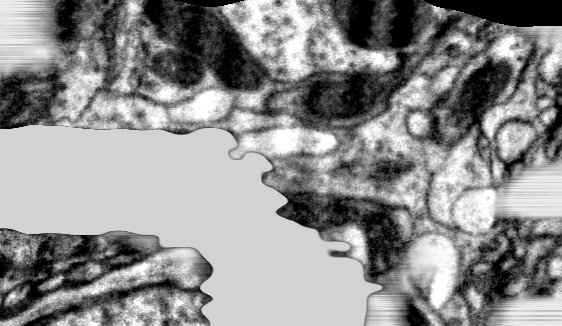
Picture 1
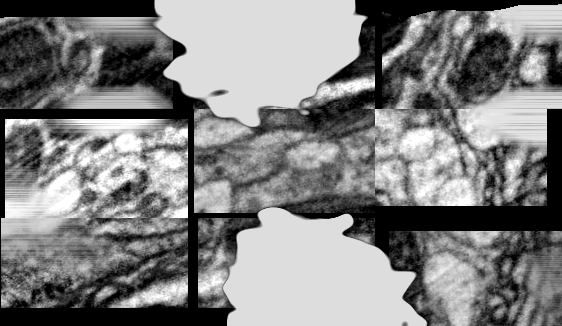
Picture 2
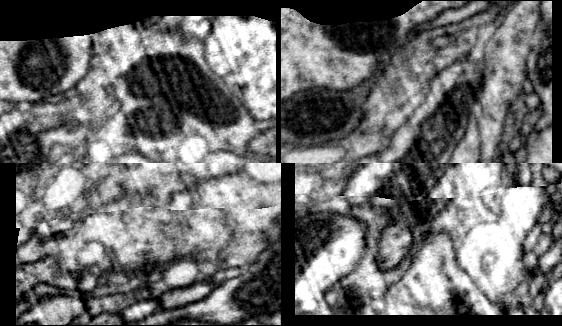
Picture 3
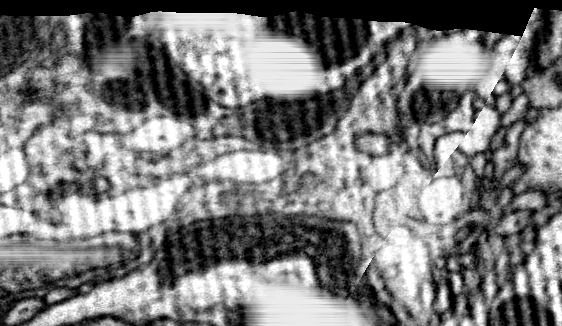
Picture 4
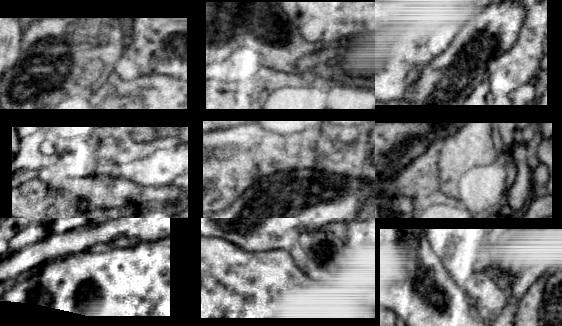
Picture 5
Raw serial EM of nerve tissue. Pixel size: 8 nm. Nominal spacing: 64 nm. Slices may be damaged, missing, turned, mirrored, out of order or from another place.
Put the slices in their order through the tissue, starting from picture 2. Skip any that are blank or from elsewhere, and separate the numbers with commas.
2, 4, 1, 5, 3

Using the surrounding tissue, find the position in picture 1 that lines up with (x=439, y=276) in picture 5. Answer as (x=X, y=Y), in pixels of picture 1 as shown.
(x=418, y=305)

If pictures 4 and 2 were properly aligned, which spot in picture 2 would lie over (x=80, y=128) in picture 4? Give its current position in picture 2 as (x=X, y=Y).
(x=125, y=148)

